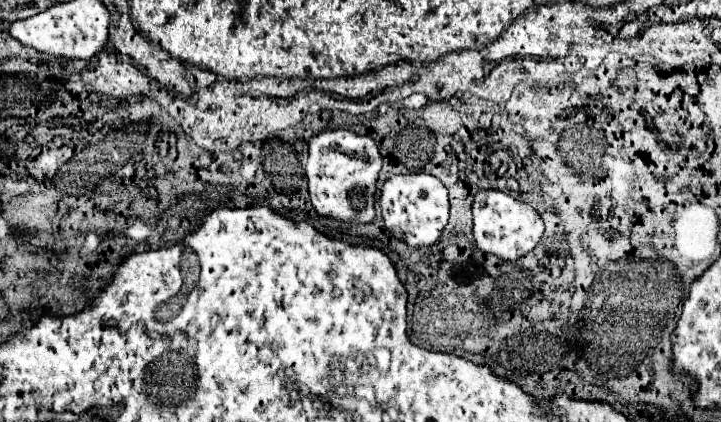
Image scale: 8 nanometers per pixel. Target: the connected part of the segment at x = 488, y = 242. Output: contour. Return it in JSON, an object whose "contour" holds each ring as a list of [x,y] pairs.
{"contour":[[[481,191],[475,195],[473,237],[475,237],[477,247],[483,253],[491,253],[503,261],[517,261],[537,247],[541,235],[543,235],[543,221],[539,213],[527,203],[515,201],[511,195],[505,195],[501,191]]]}

